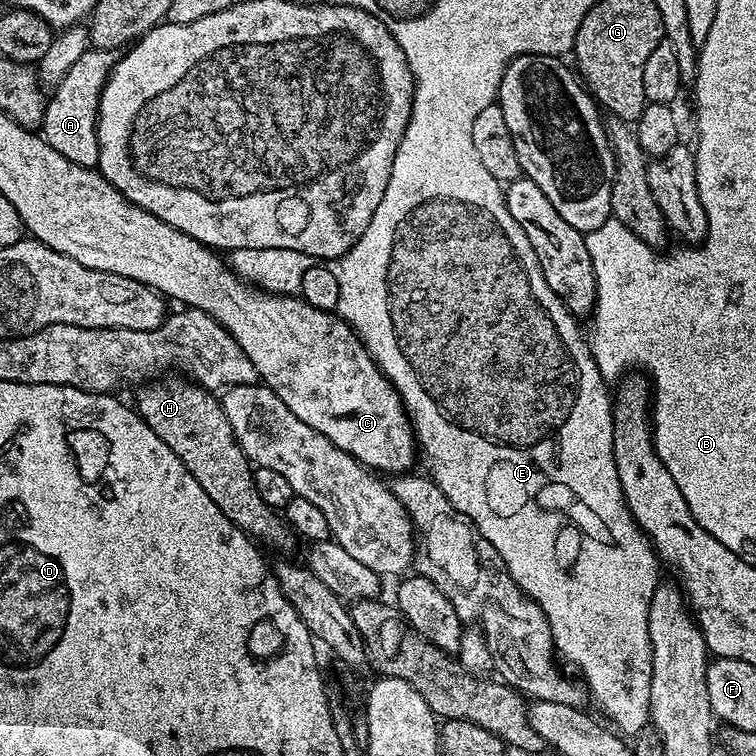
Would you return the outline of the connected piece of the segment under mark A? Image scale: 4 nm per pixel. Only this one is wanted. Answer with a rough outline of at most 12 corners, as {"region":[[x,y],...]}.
{"region":[[93,48],[51,89],[39,126],[62,158],[96,168],[115,48]]}

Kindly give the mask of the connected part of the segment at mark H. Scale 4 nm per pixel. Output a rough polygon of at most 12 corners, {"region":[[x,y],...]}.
{"region":[[191,379],[145,383],[135,411],[214,506],[280,554],[298,544],[259,497],[223,403]]}

